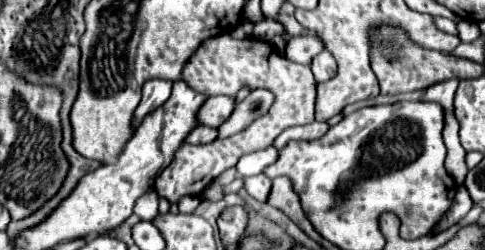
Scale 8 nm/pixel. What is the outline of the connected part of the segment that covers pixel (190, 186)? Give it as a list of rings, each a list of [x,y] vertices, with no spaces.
[[[228,32],[208,38],[206,42],[202,42],[202,46],[196,48],[196,52],[186,62],[182,70],[182,80],[192,90],[206,96],[226,94],[234,98],[242,88],[248,88],[250,92],[264,88],[274,94],[274,104],[264,116],[256,118],[248,128],[230,138],[214,140],[210,144],[184,143],[180,146],[174,154],[174,162],[166,166],[166,170],[158,176],[158,182],[154,184],[158,196],[164,196],[170,202],[178,202],[182,196],[200,196],[218,174],[236,166],[240,156],[268,148],[284,128],[314,122],[316,80],[310,66],[286,60],[270,42],[260,38],[236,40]]]

